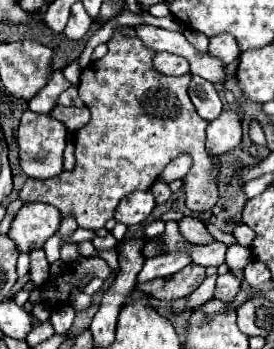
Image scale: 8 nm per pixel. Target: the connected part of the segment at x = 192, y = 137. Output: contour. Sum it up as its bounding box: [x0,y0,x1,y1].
[18,31,218,231]

